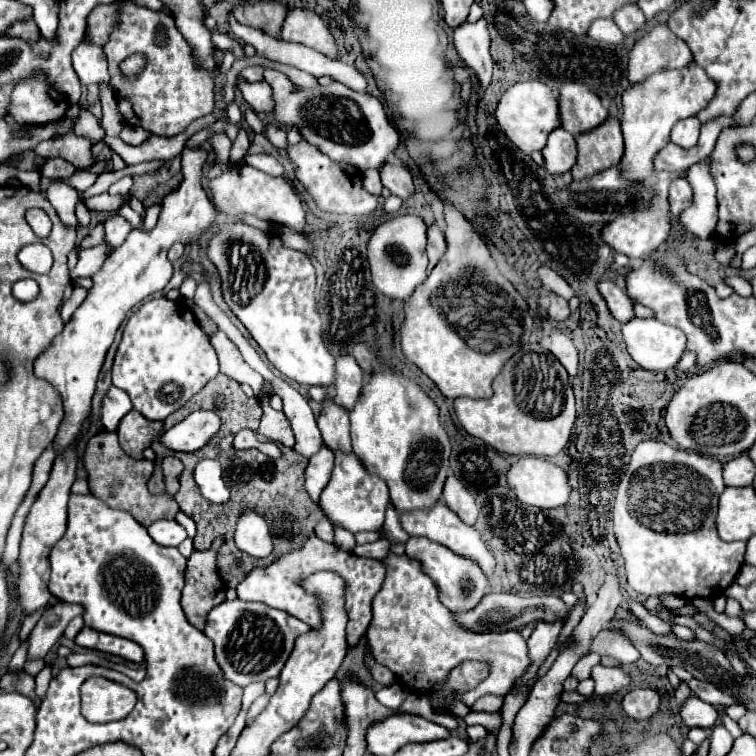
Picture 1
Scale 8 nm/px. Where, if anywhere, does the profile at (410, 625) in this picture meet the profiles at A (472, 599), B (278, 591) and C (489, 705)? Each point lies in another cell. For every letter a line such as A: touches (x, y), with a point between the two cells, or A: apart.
A: touches (431, 580)
B: touches (374, 596)
C: touches (486, 695)

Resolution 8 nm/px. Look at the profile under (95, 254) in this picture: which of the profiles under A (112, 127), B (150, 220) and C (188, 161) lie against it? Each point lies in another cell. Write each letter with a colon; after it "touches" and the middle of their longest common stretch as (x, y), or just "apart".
A: apart
B: apart
C: touches (100, 266)

